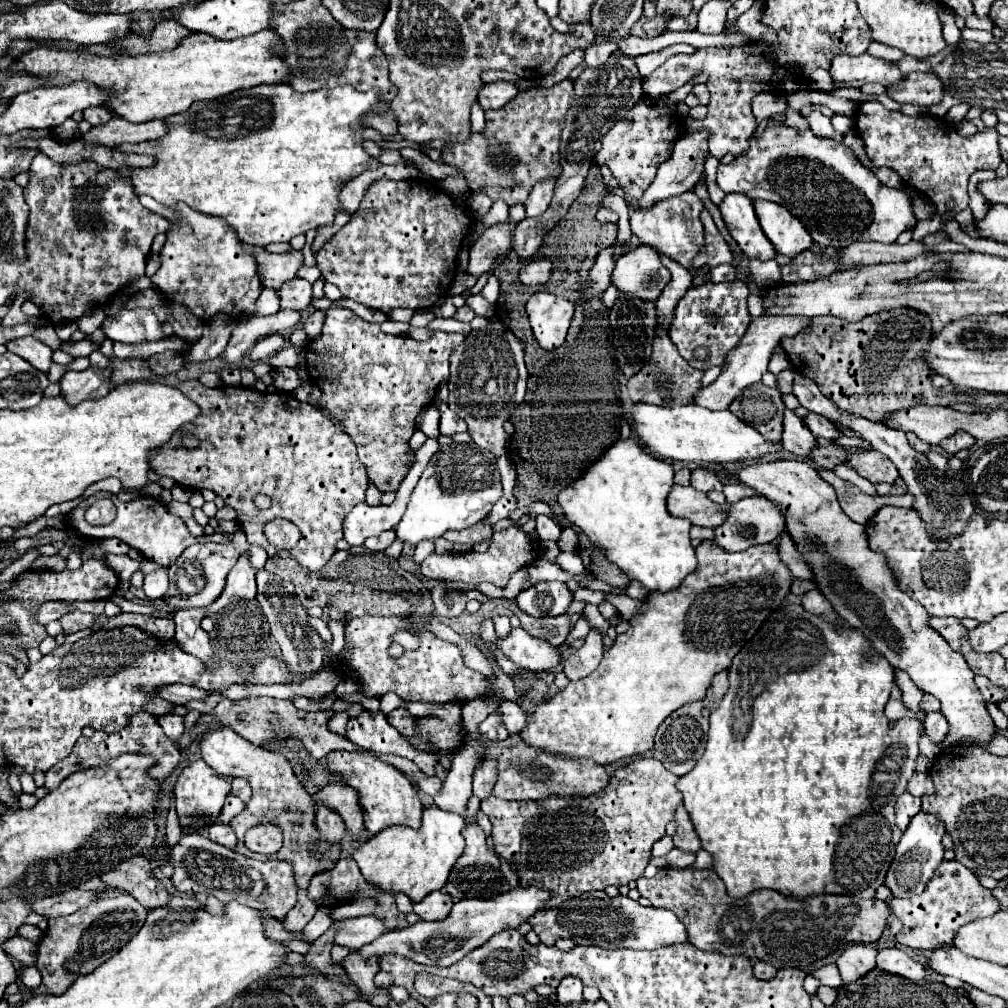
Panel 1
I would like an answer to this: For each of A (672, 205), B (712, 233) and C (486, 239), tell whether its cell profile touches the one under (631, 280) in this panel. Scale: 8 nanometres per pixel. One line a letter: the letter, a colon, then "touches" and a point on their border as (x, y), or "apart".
A: touches (651, 246)
B: apart
C: apart

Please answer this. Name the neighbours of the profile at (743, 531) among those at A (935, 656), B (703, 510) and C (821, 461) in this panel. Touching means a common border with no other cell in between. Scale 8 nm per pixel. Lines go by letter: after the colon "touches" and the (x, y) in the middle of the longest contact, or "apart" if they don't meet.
A: touches (776, 506)
B: touches (724, 518)
C: apart

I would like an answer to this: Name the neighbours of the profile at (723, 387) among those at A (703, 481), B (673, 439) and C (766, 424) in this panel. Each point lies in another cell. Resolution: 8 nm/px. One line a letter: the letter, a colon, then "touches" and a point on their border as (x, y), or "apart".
A: apart
B: touches (709, 409)
C: touches (741, 392)

